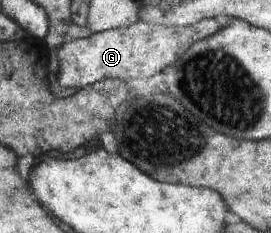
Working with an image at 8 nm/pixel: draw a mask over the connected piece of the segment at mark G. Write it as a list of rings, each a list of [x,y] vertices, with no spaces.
[[[214,17],[188,26],[157,25],[140,20],[127,27],[92,33],[88,38],[68,37],[57,52],[59,58],[57,77],[62,86],[72,86],[79,90],[104,79],[146,80],[178,61],[180,55],[195,42],[219,33],[229,20],[228,17]]]

